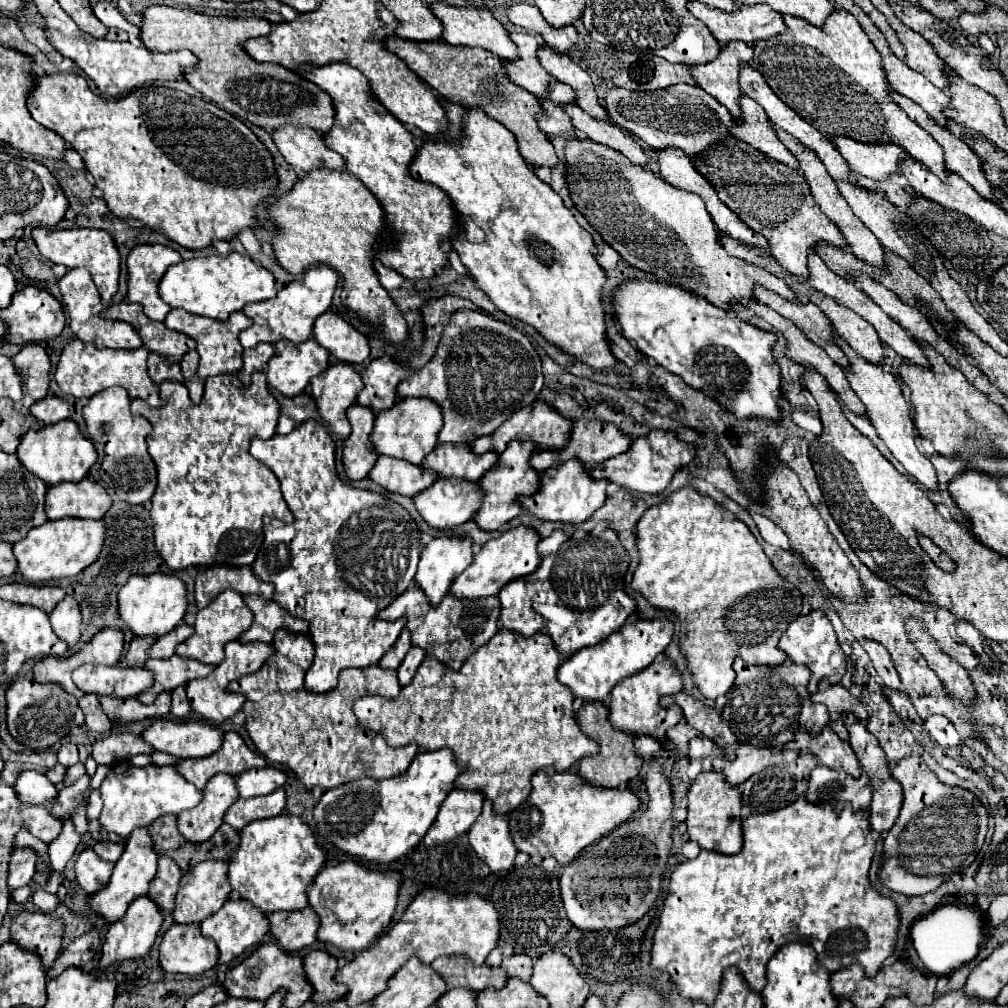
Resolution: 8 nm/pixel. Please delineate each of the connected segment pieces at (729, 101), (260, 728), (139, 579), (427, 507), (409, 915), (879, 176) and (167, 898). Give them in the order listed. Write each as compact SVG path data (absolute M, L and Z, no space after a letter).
M728 42L722 44L720 58L706 62L704 66L688 66L696 84L712 94L718 102L722 102L734 118L740 118L738 98L742 96L738 86L738 70L740 62L752 64L752 48L744 42Z
M278 630L274 636L274 648L276 654L268 658L268 662L254 674L248 674L244 678L236 678L228 690L232 692L242 692L246 694L248 702L244 704L244 714L246 714L246 730L254 742L254 746L270 760L276 764L290 764L290 770L298 776L298 780L310 790L314 786L322 786L324 790L336 788L344 782L356 780L356 778L390 778L396 774L402 774L414 756L418 754L416 744L406 744L400 748L392 748L388 744L374 744L372 736L364 728L360 728L356 716L352 714L353 699L360 694L380 694L386 698L394 698L400 692L400 682L396 678L396 670L384 670L380 666L368 666L368 668L348 668L342 670L336 688L326 694L308 694L304 690L304 674L308 666L312 664L314 658L314 648L312 648L312 638L308 634L294 634L286 630Z
M156 572L156 574L138 574L132 576L118 594L120 602L120 624L130 630L134 636L164 636L174 630L188 608L186 584L174 576L172 572Z
M440 478L420 492L416 508L422 518L438 530L454 528L472 518L480 506L480 482L460 482L460 478Z
M428 888L412 900L394 928L388 928L368 950L356 954L354 960L338 970L336 982L348 984L348 1006L370 1002L372 998L376 998L376 994L386 990L388 980L396 974L396 970L400 970L400 966L404 966L410 956L418 956L422 962L432 964L438 956L466 954L476 966L480 966L496 948L498 934L500 916L494 904L482 898L478 892L466 892L462 896L450 894L442 888Z
M832 138L836 150L848 162L850 170L862 174L870 180L886 180L890 174L900 172L900 158L908 154L896 144L876 144L876 142L856 142L852 138Z
M160 856L158 874L150 884L148 896L166 912L172 912L174 896L180 886L180 878L182 878L182 870L178 868L178 864L168 856Z

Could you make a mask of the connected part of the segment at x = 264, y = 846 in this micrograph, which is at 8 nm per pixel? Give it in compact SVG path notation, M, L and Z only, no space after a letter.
M280 814L256 820L240 832L240 846L228 860L232 890L250 900L264 914L278 910L300 910L308 906L308 886L326 862L326 852L300 816Z

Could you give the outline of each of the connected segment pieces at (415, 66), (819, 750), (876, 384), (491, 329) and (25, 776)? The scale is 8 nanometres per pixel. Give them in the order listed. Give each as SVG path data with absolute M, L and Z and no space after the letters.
M398 36L384 38L386 50L392 50L400 60L404 60L410 70L420 76L430 88L434 88L440 96L458 102L462 106L478 106L490 118L504 124L516 138L518 150L528 164L538 166L554 166L558 158L550 140L540 132L536 124L536 114L540 114L540 102L528 90L512 84L502 70L502 60L482 48L470 46L448 46L446 42L412 42Z
M822 728L822 732L818 736L810 736L810 734L796 734L798 746L796 750L808 750L812 752L820 764L832 768L832 770L842 770L846 774L850 774L852 778L860 776L860 764L858 758L854 754L854 750L850 748L848 742L840 740L832 728Z
M834 336L834 342L840 346L840 350L846 354L850 366L846 368L846 378L850 382L850 388L856 392L856 396L860 398L860 402L866 406L866 416L870 420L870 424L874 426L876 434L880 436L880 440L886 444L886 448L892 452L892 456L906 468L906 472L910 476L916 478L916 482L928 490L936 490L938 480L936 480L936 472L932 462L918 452L914 438L912 438L912 416L910 416L910 406L902 394L900 382L894 378L892 372L886 372L880 364L868 362L862 356L858 356L848 342L844 342L840 336Z
M466 312L466 324L456 326L456 318L450 318L450 324L446 326L440 346L432 360L412 376L412 380L404 380L398 386L400 398L408 396L428 396L440 404L442 414L444 414L444 428L440 430L438 440L440 442L474 442L476 438L484 434L492 434L500 424L504 424L516 410L528 406L540 396L540 390L544 386L544 376L542 376L542 362L530 344L530 340L516 330L514 326L500 322L488 314L482 312Z
M32 770L22 772L14 788L22 802L32 802L32 804L42 804L42 806L44 802L52 802L58 790L44 774L32 772Z

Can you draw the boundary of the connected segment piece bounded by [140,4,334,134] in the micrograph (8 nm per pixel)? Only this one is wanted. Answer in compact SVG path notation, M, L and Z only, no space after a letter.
M154 4L148 6L142 12L142 26L140 26L140 40L148 50L162 50L162 52L170 52L176 48L188 48L192 54L196 54L198 64L188 70L188 74L184 74L184 80L196 88L198 92L202 92L208 100L212 100L216 106L228 110L232 116L240 118L240 120L250 120L252 124L272 130L278 128L282 124L302 124L302 126L310 126L320 134L326 134L332 128L334 122L334 108L330 102L330 96L324 94L318 86L314 86L312 82L296 76L296 72L286 70L278 64L262 64L252 60L244 50L242 50L242 42L246 42L248 38L256 38L262 34L268 34L272 30L272 24L268 20L262 18L228 18L228 16L206 16L206 14L198 14L192 10L178 10L178 8L170 8L164 4Z

